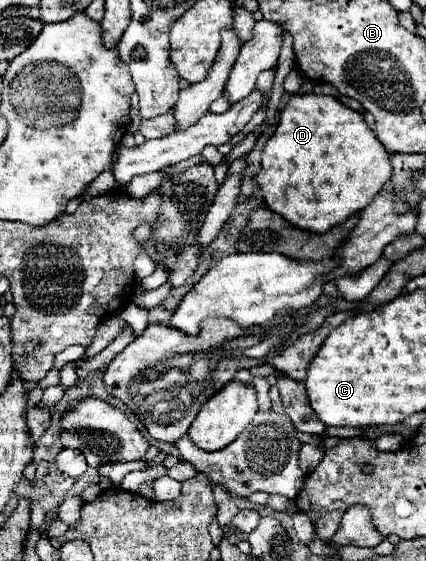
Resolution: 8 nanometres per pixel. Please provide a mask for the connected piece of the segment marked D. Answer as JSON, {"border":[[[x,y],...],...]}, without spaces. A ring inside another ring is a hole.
{"border":[[[293,94],[285,104],[275,134],[267,140],[261,154],[261,172],[257,174],[265,204],[281,214],[289,224],[311,232],[325,232],[341,224],[351,214],[363,210],[391,178],[387,150],[365,124],[363,116],[347,108],[339,98],[323,94]]]}

